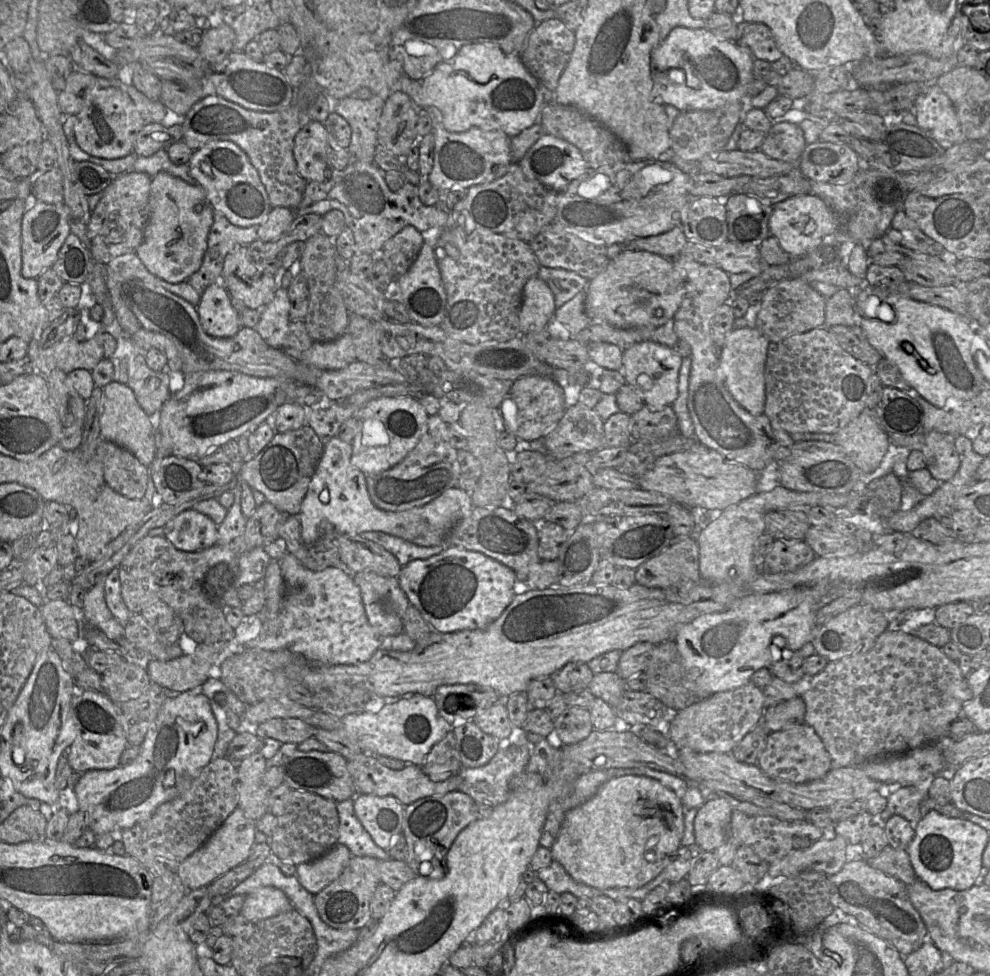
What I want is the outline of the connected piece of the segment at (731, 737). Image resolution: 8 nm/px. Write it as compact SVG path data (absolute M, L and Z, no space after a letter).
M749 681L738 688L696 700L683 710L677 711L669 725L668 739L673 750L731 753L744 736L761 723L765 709L763 689Z

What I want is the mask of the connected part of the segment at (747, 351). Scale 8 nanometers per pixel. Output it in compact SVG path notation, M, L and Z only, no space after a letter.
M756 327L734 328L721 349L717 376L735 399L752 415L761 415L765 409L765 364L770 341Z

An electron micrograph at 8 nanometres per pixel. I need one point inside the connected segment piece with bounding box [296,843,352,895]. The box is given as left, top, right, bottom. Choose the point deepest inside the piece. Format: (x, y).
(314, 876)

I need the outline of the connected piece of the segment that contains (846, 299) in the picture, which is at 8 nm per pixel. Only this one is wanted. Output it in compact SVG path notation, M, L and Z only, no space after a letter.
M840 291L833 294L831 297L826 298L826 318L823 327L832 326L857 326L860 327L861 317L857 304L852 304L852 299L847 291Z

